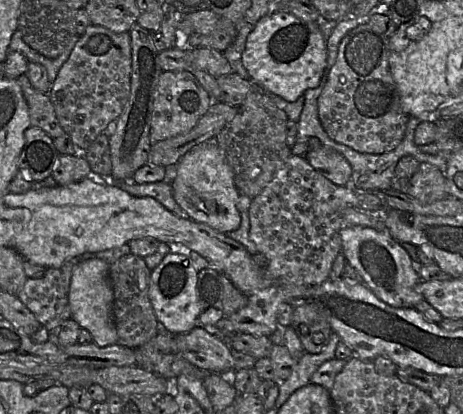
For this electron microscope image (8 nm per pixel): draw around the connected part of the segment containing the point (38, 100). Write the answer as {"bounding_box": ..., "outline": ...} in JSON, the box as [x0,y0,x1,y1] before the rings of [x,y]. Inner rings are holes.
{"bounding_box":[16,74,65,139],"outline":[[[25,74],[18,77],[16,81],[27,103],[31,126],[43,130],[52,139],[62,136],[65,131],[56,117],[48,94],[43,94],[36,90]]]}

